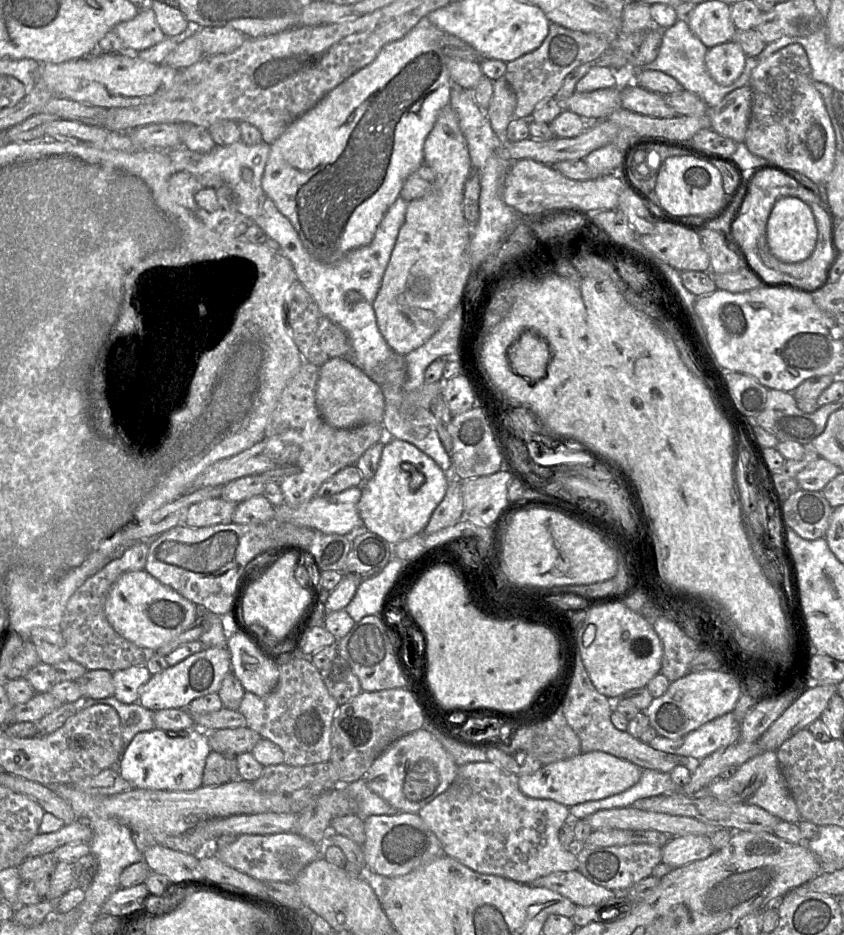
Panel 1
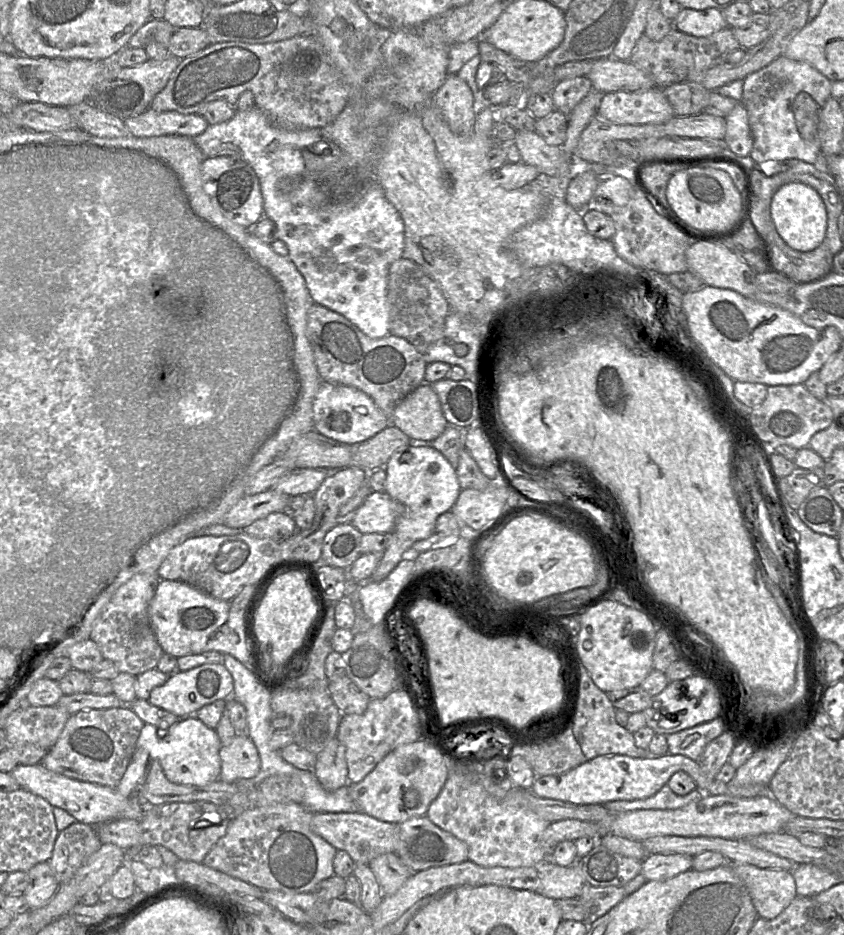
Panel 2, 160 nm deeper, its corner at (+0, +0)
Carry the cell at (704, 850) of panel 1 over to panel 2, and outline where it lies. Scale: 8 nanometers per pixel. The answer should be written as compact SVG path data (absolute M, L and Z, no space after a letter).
M677 853L651 854L642 861L640 874L647 881L663 881L692 869L693 857Z

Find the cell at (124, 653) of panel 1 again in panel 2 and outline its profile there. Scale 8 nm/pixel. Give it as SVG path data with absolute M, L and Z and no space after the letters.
M134 574L115 591L94 623L89 639L97 644L103 658L113 662L120 673L138 676L155 669L164 654L148 615L149 604L160 580L157 575Z

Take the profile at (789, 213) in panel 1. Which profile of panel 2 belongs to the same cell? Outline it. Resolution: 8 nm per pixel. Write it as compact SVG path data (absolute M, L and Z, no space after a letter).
M793 182L780 187L770 206L771 219L777 233L792 249L809 252L822 243L827 229L827 212L822 198L812 187Z

